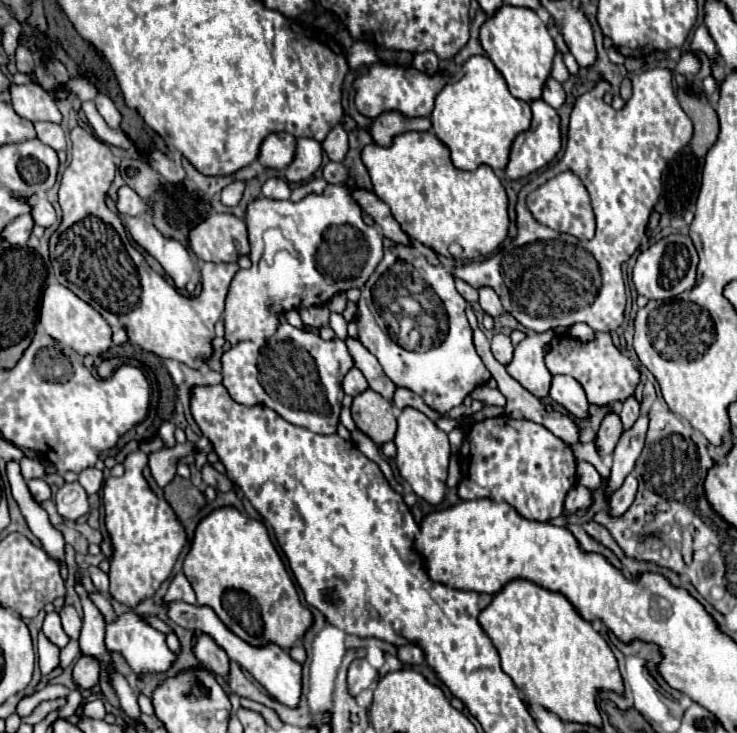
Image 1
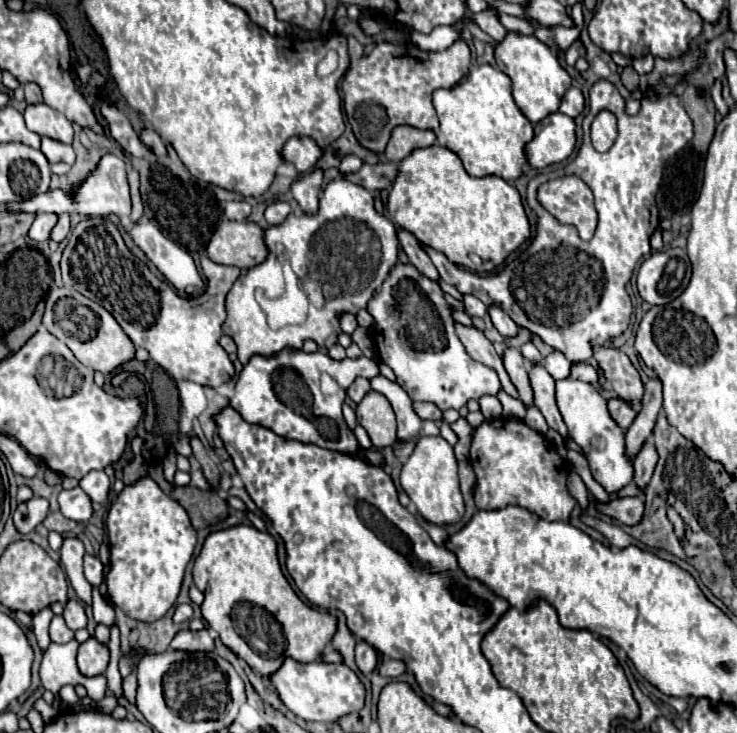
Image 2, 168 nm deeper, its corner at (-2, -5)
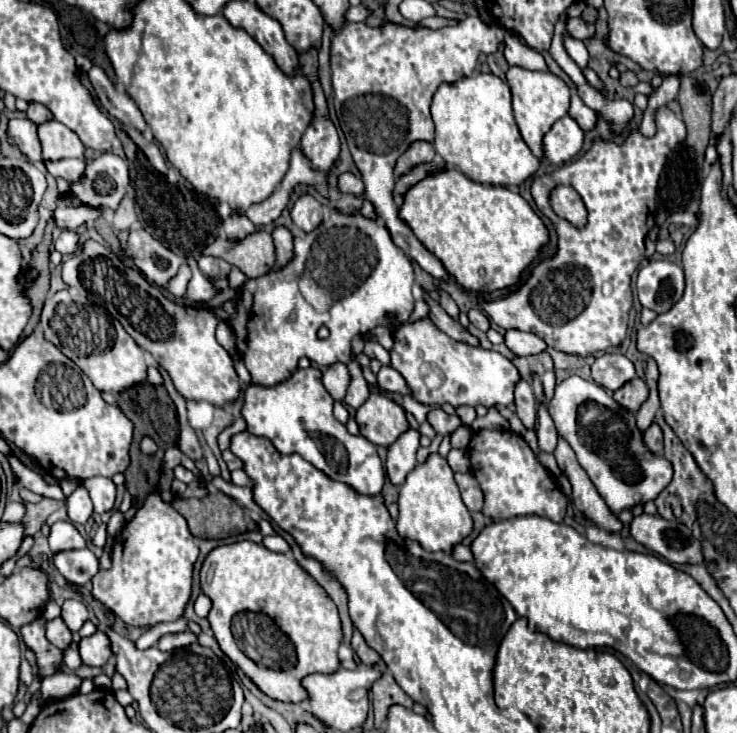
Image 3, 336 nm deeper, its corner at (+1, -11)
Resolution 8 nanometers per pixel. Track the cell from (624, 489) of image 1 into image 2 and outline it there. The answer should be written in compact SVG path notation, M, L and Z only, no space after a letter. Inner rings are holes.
M648 439L644 441L642 449L634 455L634 481L638 487L646 487L652 473L654 473L654 465L658 463L658 451L654 449L654 441Z

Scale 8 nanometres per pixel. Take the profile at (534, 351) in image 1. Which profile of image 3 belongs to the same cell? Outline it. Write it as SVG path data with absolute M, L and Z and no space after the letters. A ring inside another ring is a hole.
M559 435L557 439L557 449L555 449L555 459L559 463L559 467L563 469L563 473L569 477L571 485L573 485L573 503L575 507L589 517L597 527L607 529L611 533L621 531L623 523L617 519L617 515L603 503L601 495L595 491L595 485L591 483L591 479L587 477L587 473L583 471L583 467L577 463L577 457L571 449L571 445Z

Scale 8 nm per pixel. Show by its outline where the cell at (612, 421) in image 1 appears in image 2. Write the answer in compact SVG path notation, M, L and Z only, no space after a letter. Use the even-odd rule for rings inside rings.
M620 397L610 399L610 401L608 401L608 409L610 409L610 415L618 421L618 425L620 425L622 429L628 429L630 423L634 421L634 417L636 417L634 407L632 407L628 401L620 399Z

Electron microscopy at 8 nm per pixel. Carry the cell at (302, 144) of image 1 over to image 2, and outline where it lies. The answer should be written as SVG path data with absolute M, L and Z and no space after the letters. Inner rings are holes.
M316 169L310 175L300 177L292 185L292 195L304 213L316 213L318 211L320 189L322 189L322 171L320 169Z

